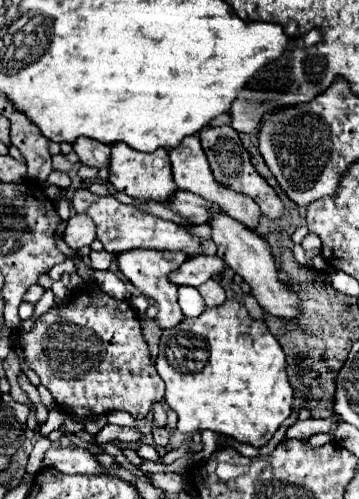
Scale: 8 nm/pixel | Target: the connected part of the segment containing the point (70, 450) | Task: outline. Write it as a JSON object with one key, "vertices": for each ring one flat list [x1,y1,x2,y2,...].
{"vertices":[[68,446,48,448,44,454,44,466,52,466,62,474,102,474,102,466,90,450]]}

